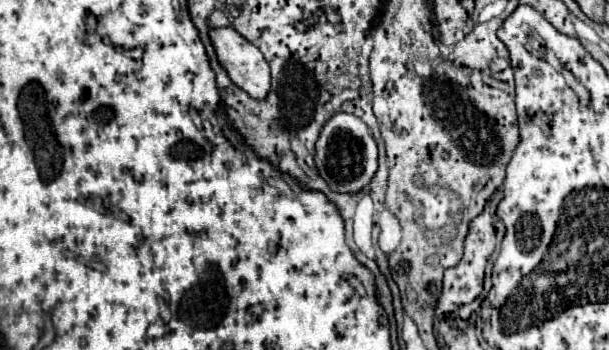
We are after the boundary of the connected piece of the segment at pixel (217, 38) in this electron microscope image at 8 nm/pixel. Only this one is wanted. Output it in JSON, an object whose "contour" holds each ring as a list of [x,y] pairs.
{"contour":[[[211,26],[209,38],[211,38],[211,44],[215,48],[217,60],[225,68],[225,72],[229,74],[231,82],[237,84],[241,90],[245,90],[249,96],[257,96],[259,100],[263,100],[269,93],[271,75],[269,64],[265,62],[261,50],[257,46],[253,46],[249,40],[245,40],[233,26],[225,26],[225,28]]]}

